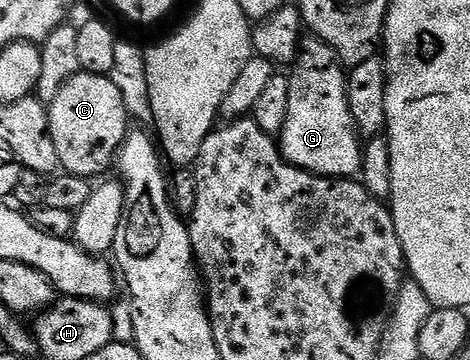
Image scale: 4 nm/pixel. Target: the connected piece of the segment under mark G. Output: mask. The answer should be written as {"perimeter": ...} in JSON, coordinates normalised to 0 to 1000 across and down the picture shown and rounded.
{"perimeter":[[[649,97],[638,114],[638,147],[630,153],[626,186],[619,192],[617,306],[609,314],[609,350],[591,381],[596,425],[626,461],[664,478],[670,489],[709,494],[749,494],[764,481],[766,453],[774,447],[770,381],[753,339],[753,317],[745,317],[740,281],[740,214],[734,181],[715,161],[715,142],[672,100]]]}

